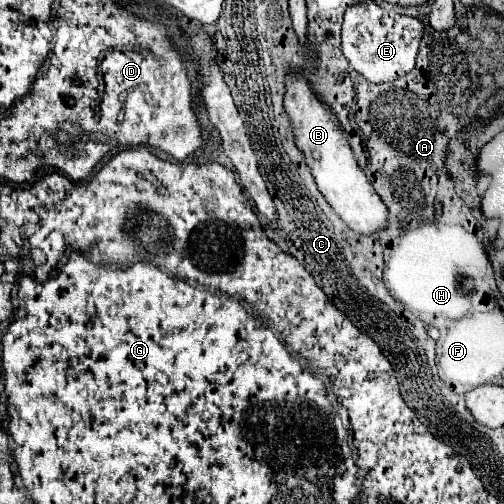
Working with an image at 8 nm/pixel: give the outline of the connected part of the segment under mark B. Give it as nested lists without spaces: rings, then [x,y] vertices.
[[[287,78],[285,110],[295,128],[295,142],[305,154],[305,160],[315,176],[317,188],[327,198],[331,208],[339,214],[339,218],[359,234],[373,234],[375,230],[383,228],[387,222],[385,204],[373,192],[365,174],[357,166],[347,140],[341,136],[341,126],[337,124],[335,114],[315,98],[307,80]]]

